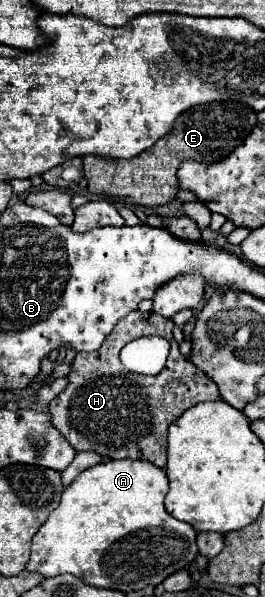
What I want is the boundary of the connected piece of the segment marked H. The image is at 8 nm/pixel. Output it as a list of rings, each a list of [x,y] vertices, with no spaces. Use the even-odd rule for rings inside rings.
[[[133,311],[131,315],[125,315],[117,325],[115,331],[105,339],[103,347],[99,351],[91,353],[78,352],[71,363],[71,373],[67,375],[67,387],[49,403],[51,423],[53,427],[71,443],[75,451],[97,451],[103,457],[109,459],[143,459],[151,461],[153,465],[165,467],[167,463],[167,427],[183,415],[189,407],[201,403],[201,401],[217,401],[219,391],[217,385],[189,359],[185,359],[179,351],[179,343],[173,339],[173,327],[175,323],[171,319],[165,319],[161,315]],[[143,335],[157,335],[165,337],[171,343],[171,353],[167,359],[167,365],[163,371],[155,377],[137,375],[129,371],[119,371],[119,351],[125,343],[143,337]]]

